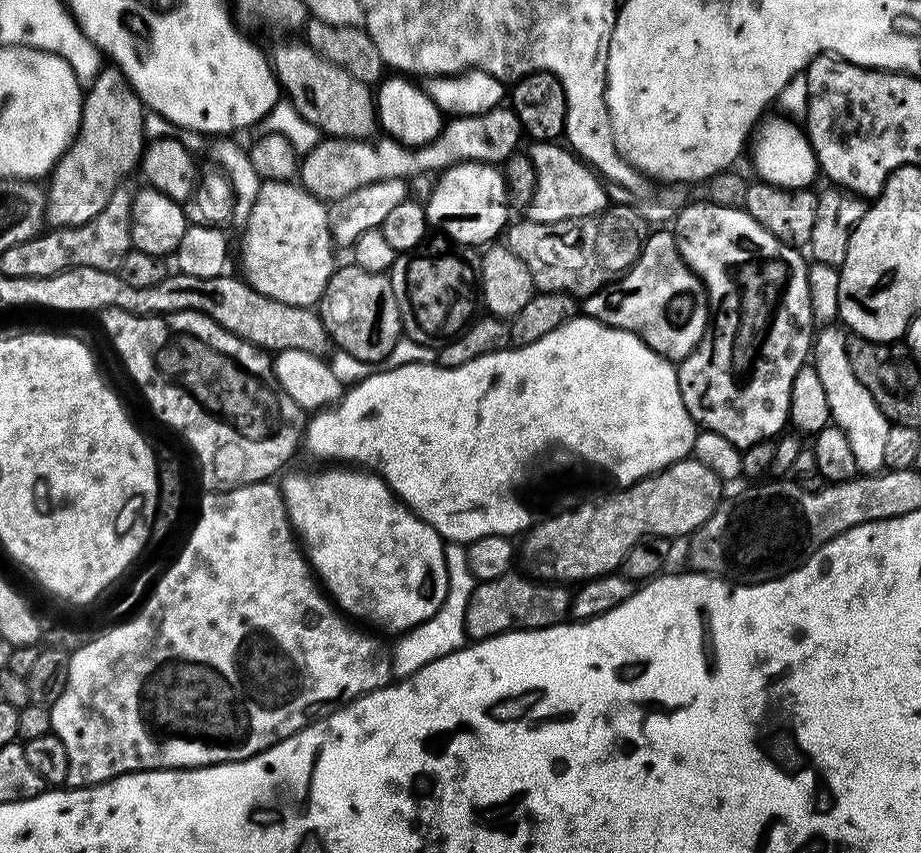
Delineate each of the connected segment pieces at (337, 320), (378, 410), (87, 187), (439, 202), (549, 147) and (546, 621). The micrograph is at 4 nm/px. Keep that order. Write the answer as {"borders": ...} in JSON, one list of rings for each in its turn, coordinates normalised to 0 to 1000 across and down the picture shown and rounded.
{"borders":[[[[381,307],[376,312],[366,313],[362,319],[352,347],[345,358],[345,369],[356,389],[359,402],[366,403],[368,411],[383,423],[392,422],[395,427],[408,427],[420,423],[421,416],[428,410],[430,402],[436,397],[434,365],[428,349],[425,327],[415,319],[398,319]]],[[[622,373],[606,382],[606,387],[597,387],[584,401],[553,407],[545,413],[533,413],[523,420],[515,420],[515,424],[506,424],[506,429],[496,431],[480,431],[472,426],[442,427],[435,431],[418,430],[418,436],[408,436],[396,445],[391,445],[382,456],[370,463],[363,481],[344,484],[332,497],[332,525],[343,535],[369,533],[370,540],[382,546],[394,546],[407,557],[414,558],[422,572],[457,605],[470,621],[481,628],[483,634],[509,639],[519,631],[528,631],[532,626],[541,626],[553,631],[559,630],[559,624],[569,624],[573,619],[573,600],[569,591],[560,586],[560,577],[569,581],[578,581],[595,563],[595,557],[608,563],[616,553],[630,553],[633,549],[644,549],[651,562],[660,570],[670,573],[683,572],[683,563],[673,563],[664,549],[656,546],[675,546],[675,518],[682,518],[682,511],[675,511],[675,499],[684,499],[684,481],[686,478],[738,478],[743,475],[736,453],[734,431],[731,423],[716,417],[709,408],[701,406],[694,394],[674,385],[663,385],[648,375]]],[[[129,82],[110,83],[99,95],[96,109],[88,121],[87,150],[79,163],[77,172],[62,189],[54,203],[56,227],[62,236],[54,249],[63,265],[89,265],[109,252],[118,239],[130,213],[147,196],[151,196],[159,172],[159,128],[150,110],[139,98],[139,93]]],[[[501,190],[491,197],[484,197],[472,208],[473,217],[469,220],[465,234],[459,236],[460,254],[465,257],[470,268],[483,272],[495,286],[526,286],[530,288],[535,285],[539,275],[546,273],[553,266],[552,239],[554,226],[550,216],[547,215],[547,203],[540,193],[523,192],[520,190]]],[[[582,166],[577,170],[575,182],[582,200],[582,220],[578,233],[572,236],[572,257],[585,263],[600,263],[633,253],[647,253],[661,243],[657,212],[624,178],[608,166]]],[[[553,673],[540,680],[518,683],[515,696],[510,696],[510,701],[515,701],[515,708],[508,708],[510,715],[506,715],[504,736],[510,736],[510,743],[515,743],[515,753],[523,750],[523,741],[528,743],[528,750],[543,746],[546,741],[571,741],[573,717],[588,717],[588,736],[609,730],[618,721],[619,694],[612,691],[616,688],[604,682],[568,680],[560,674]]]]}

